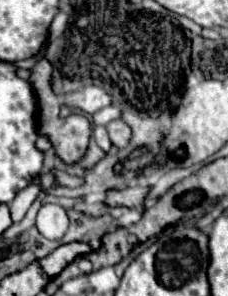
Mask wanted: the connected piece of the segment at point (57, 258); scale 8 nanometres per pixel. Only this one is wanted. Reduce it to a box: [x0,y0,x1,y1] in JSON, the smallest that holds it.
[39,243,91,279]

